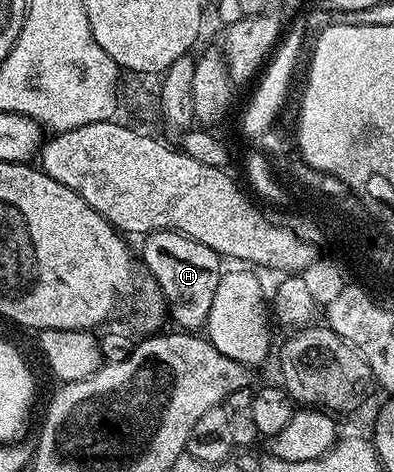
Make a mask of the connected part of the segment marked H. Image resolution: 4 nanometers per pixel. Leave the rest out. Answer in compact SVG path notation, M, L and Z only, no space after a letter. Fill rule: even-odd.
M156 230L144 235L141 256L146 268L157 282L158 291L172 318L182 331L200 331L210 314L215 288L221 275L220 255L175 230Z

